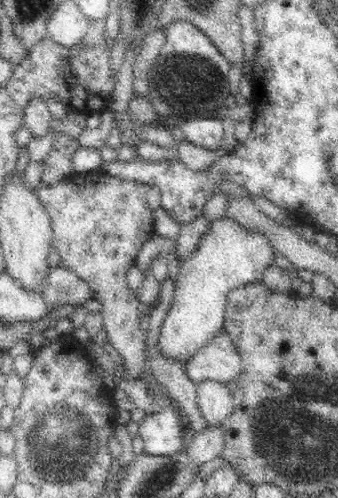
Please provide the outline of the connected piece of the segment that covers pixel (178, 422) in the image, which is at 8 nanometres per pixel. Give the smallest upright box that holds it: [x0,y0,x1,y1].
[137,407,184,457]

